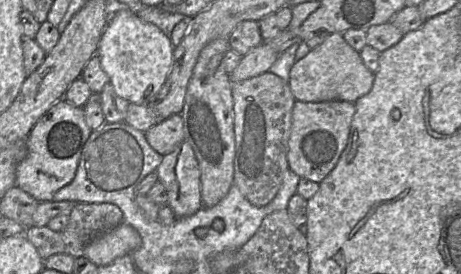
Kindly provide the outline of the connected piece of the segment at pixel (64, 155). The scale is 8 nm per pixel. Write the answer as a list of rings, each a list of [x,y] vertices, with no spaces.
[[[64,98],[57,101],[38,120],[25,140],[28,152],[16,168],[16,186],[39,202],[52,201],[54,194],[74,179],[83,146],[91,132],[82,107],[76,107]]]

